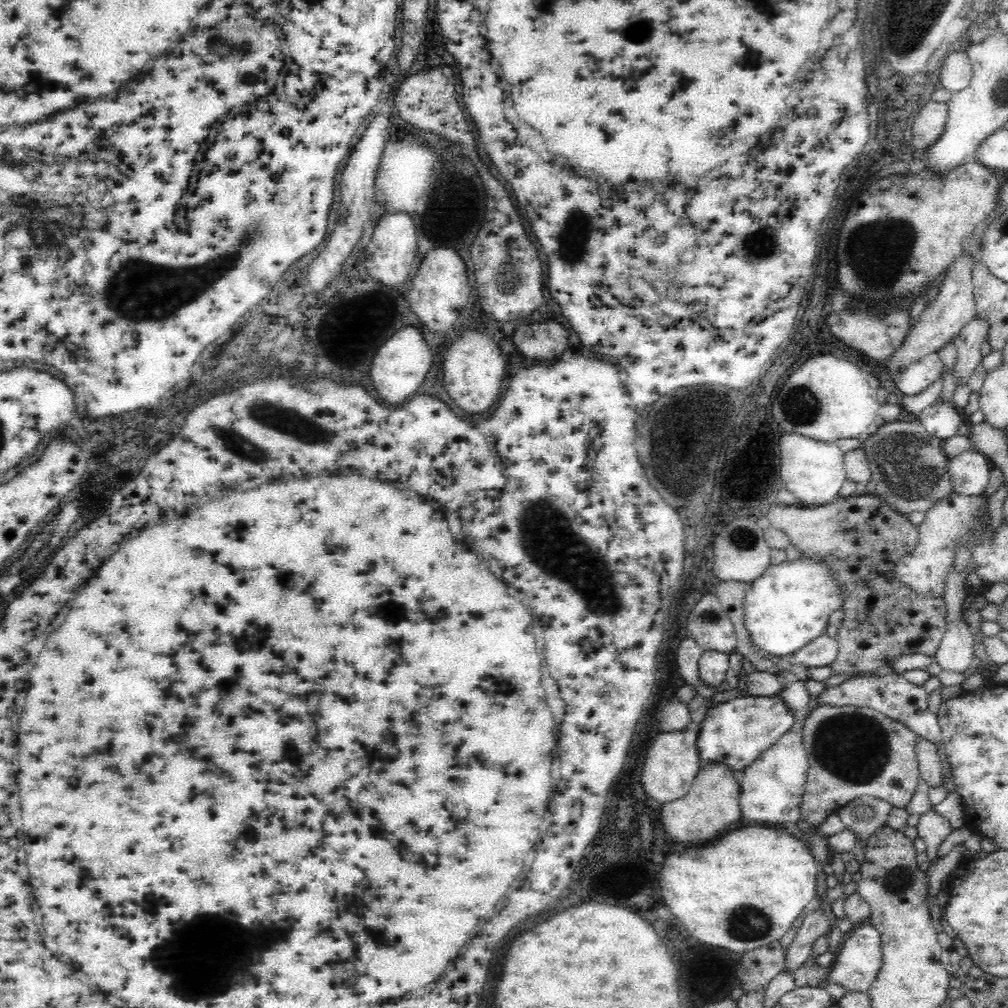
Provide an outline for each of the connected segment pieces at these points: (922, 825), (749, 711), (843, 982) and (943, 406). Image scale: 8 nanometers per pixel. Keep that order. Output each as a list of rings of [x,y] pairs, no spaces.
[[[930,809],[920,815],[917,832],[918,836],[925,840],[928,860],[934,862],[938,847],[942,846],[942,842],[948,838],[948,834],[952,832],[952,826],[942,814],[936,812],[935,809]]]
[[[744,693],[716,706],[710,706],[706,718],[696,726],[699,732],[696,745],[700,751],[700,768],[710,763],[724,761],[732,771],[742,772],[780,736],[791,731],[794,720],[796,720],[794,713],[782,701],[779,694],[752,696]]]
[[[869,922],[856,928],[842,944],[838,956],[836,956],[830,966],[831,970],[827,977],[827,982],[840,984],[847,992],[866,992],[875,982],[883,964],[883,953],[881,950],[880,933],[874,929]]]
[[[940,398],[927,406],[917,418],[924,429],[941,442],[958,434],[958,427],[964,423],[954,401],[943,402]]]

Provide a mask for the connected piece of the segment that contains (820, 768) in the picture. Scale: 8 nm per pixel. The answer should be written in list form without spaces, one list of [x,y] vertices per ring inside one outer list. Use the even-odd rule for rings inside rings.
[[[817,705],[805,719],[803,745],[807,750],[808,772],[805,793],[800,803],[800,820],[818,827],[830,814],[859,796],[872,796],[905,808],[917,787],[919,766],[915,744],[917,735],[897,720],[873,708],[857,706]]]

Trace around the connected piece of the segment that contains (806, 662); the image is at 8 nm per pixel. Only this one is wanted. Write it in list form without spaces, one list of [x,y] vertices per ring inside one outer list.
[[[823,633],[787,658],[794,664],[800,663],[806,667],[812,666],[812,668],[818,668],[818,666],[832,664],[837,656],[838,650],[839,645],[837,644],[837,639]]]

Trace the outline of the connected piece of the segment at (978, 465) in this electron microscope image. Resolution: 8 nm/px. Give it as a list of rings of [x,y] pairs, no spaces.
[[[974,449],[950,459],[948,475],[953,491],[963,496],[982,494],[988,486],[992,467],[989,459]]]

